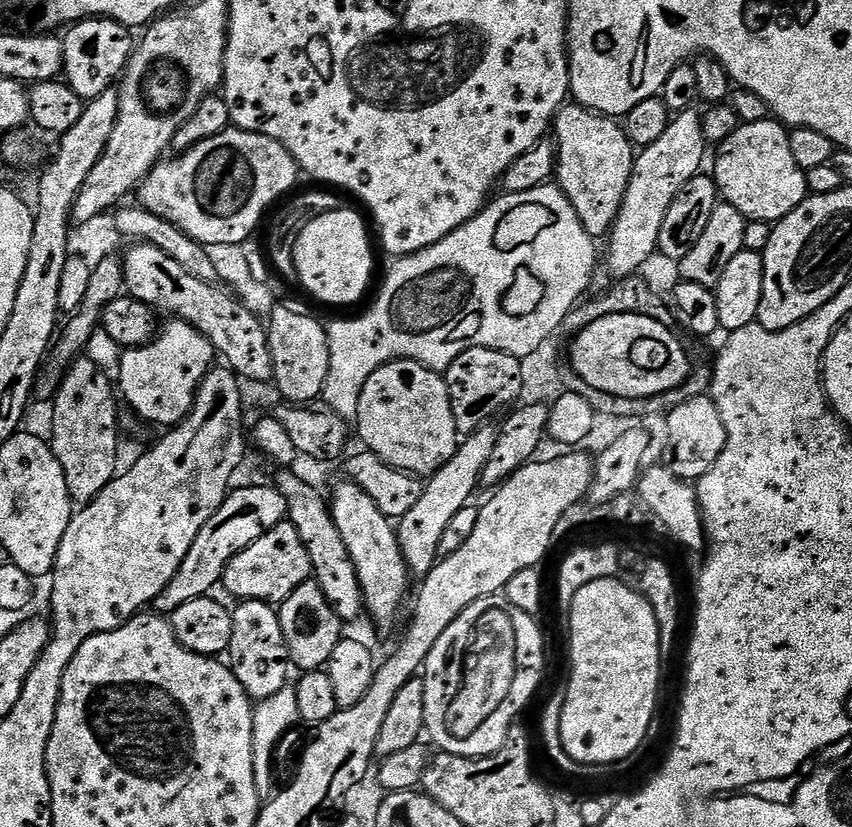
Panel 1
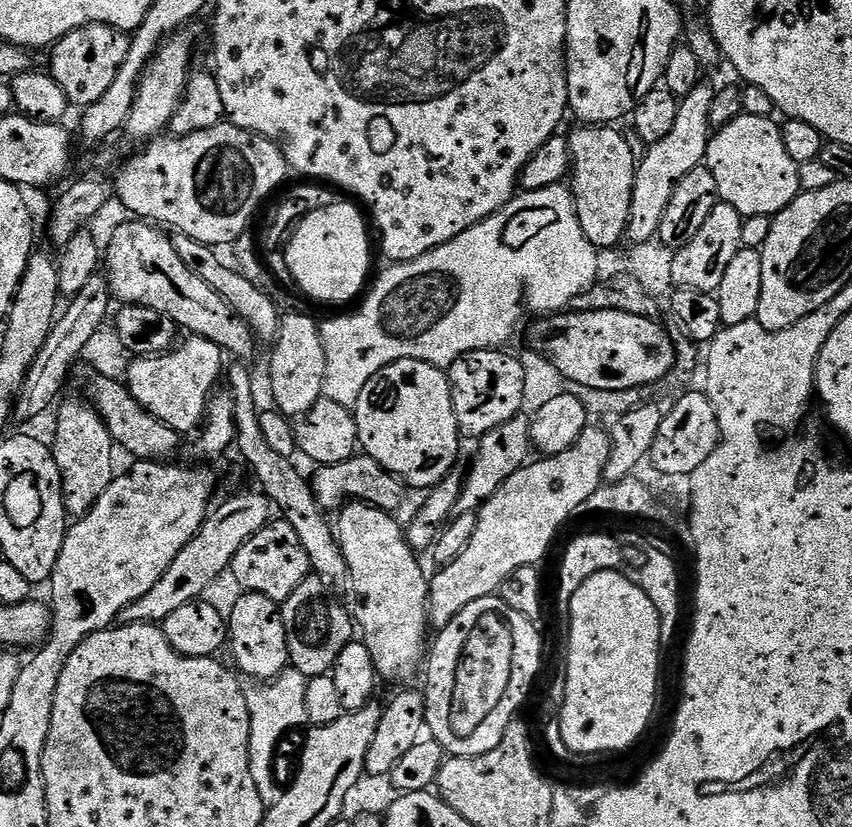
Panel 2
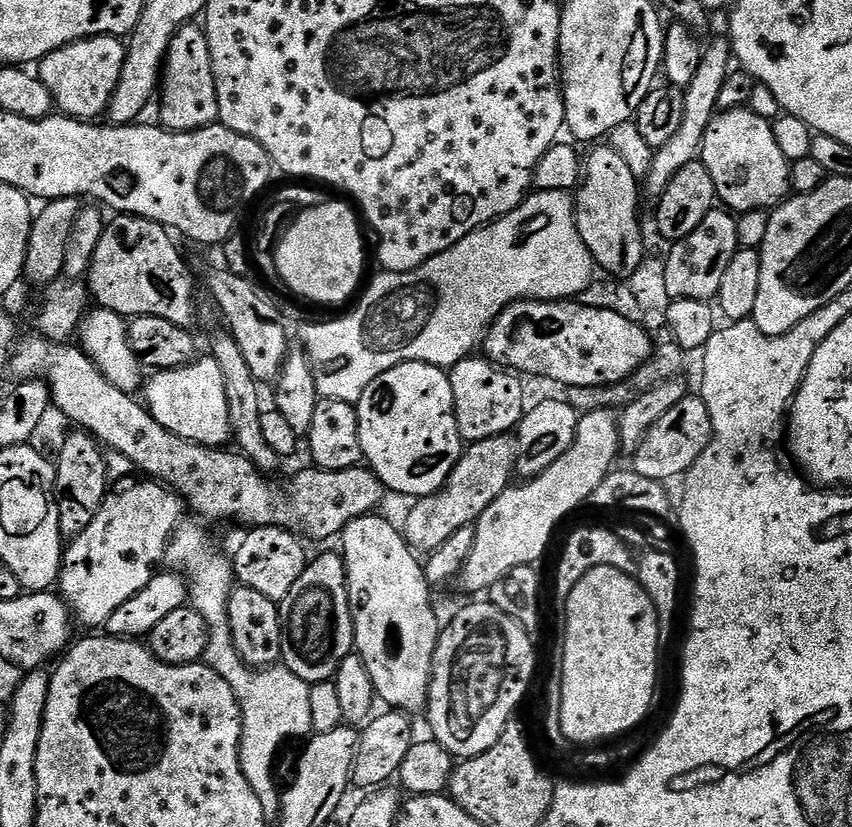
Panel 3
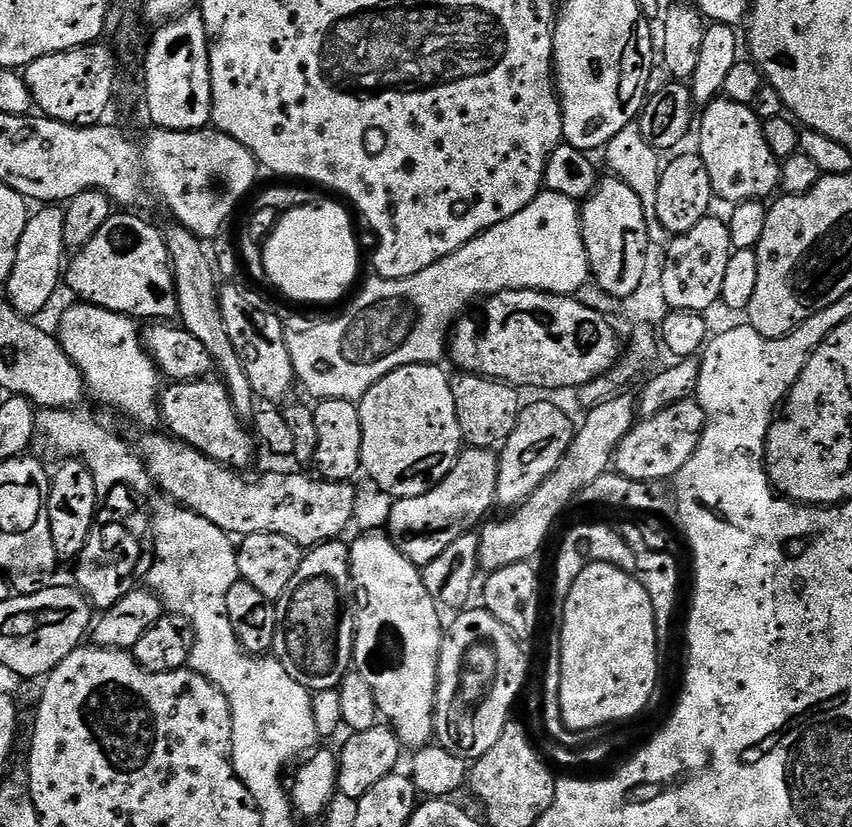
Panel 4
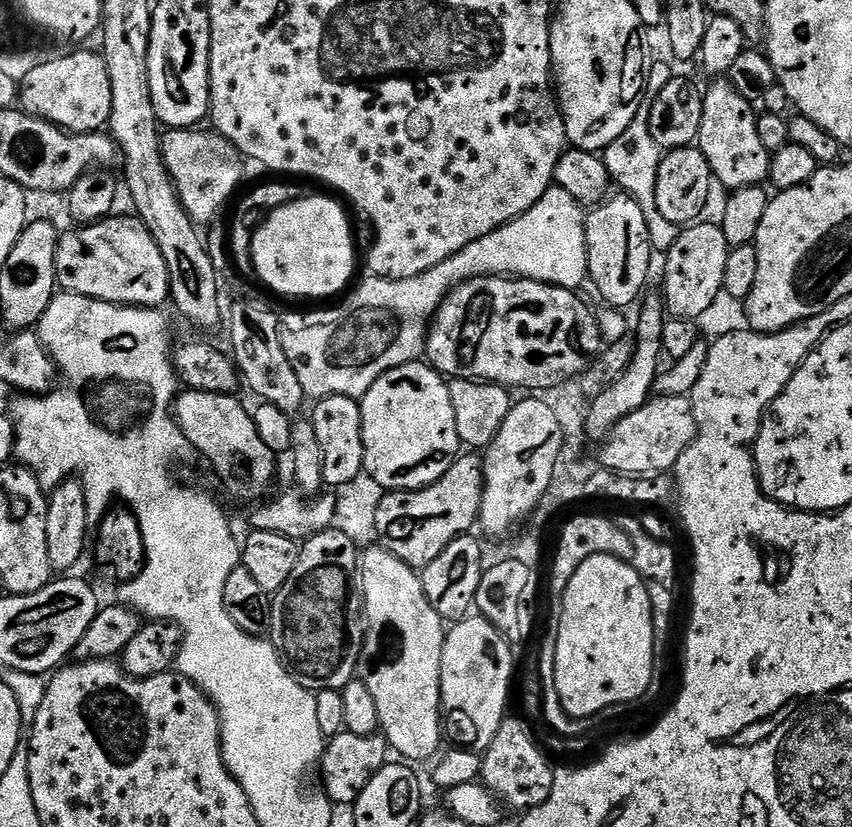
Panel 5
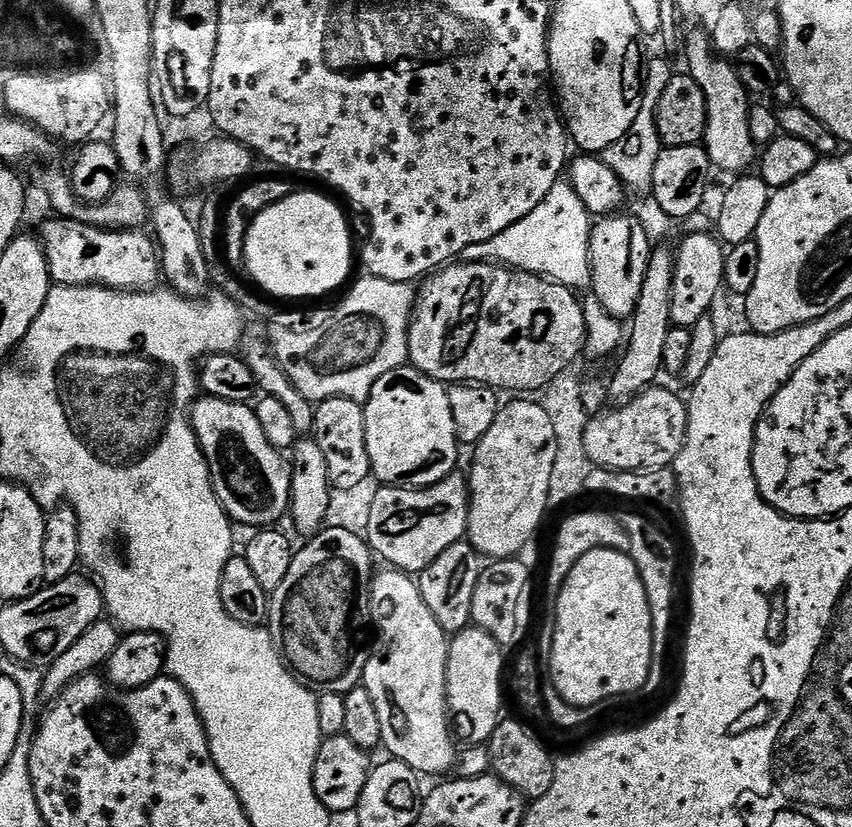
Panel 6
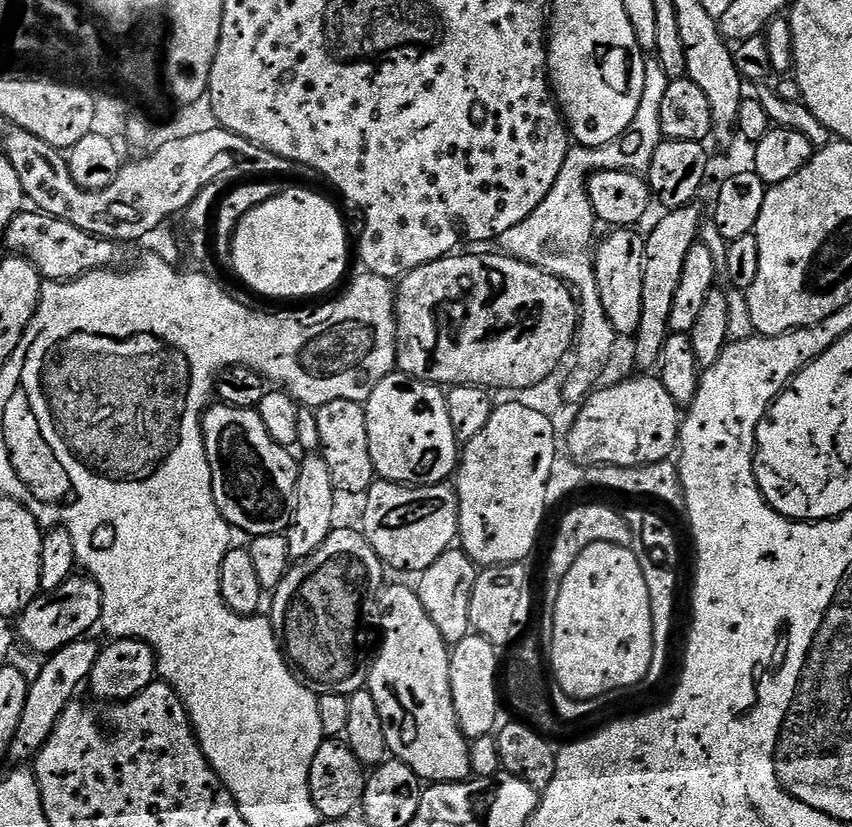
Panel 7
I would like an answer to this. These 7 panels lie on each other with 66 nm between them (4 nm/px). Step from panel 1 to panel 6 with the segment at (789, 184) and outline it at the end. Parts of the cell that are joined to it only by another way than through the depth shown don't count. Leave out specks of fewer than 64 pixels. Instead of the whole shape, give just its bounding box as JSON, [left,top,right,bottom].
[684,28,758,174]

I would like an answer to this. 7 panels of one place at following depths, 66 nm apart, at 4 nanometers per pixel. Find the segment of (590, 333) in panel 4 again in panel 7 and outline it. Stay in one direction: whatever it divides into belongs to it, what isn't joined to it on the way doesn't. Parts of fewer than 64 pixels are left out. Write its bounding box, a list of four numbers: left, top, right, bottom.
[395,254,578,390]

